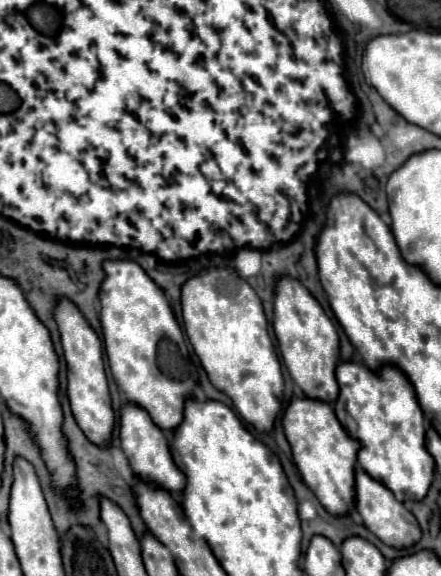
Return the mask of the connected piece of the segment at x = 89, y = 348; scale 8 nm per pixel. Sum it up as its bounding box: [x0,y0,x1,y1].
[54,298,114,448]

